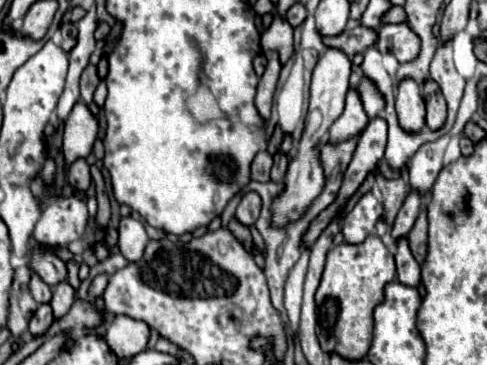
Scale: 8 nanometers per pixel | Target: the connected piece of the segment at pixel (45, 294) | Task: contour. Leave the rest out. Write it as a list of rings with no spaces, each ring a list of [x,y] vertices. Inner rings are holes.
[[[32,273],[32,281],[30,281],[30,293],[38,303],[50,303],[52,299],[52,289],[36,275]]]

